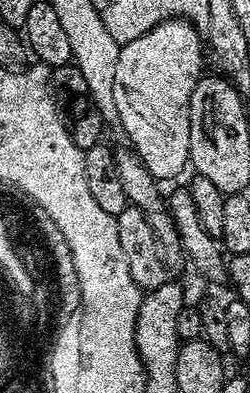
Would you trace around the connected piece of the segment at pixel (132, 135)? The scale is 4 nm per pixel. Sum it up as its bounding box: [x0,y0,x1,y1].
[113,19,205,181]

